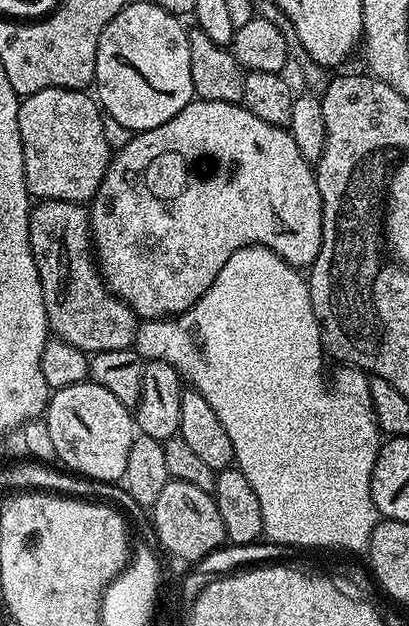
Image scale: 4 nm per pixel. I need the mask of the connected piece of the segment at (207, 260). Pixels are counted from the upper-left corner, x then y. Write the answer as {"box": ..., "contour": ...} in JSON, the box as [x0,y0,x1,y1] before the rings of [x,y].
{"box":[88,100,323,320],"contour":[[[214,100],[188,102],[186,108],[182,108],[182,112],[178,112],[178,116],[174,116],[166,124],[133,133],[132,139],[113,153],[106,176],[98,192],[90,199],[88,210],[90,237],[100,276],[108,290],[121,298],[140,320],[163,320],[177,314],[185,314],[208,291],[210,284],[214,284],[218,272],[222,272],[222,264],[226,264],[226,260],[230,260],[234,252],[247,246],[265,246],[294,267],[311,267],[312,261],[322,248],[323,219],[322,196],[318,192],[313,167],[302,156],[302,152],[298,152],[298,144],[294,144],[287,129],[266,124],[266,120],[258,120],[258,116],[254,116],[254,112],[247,110],[243,104]]]}

